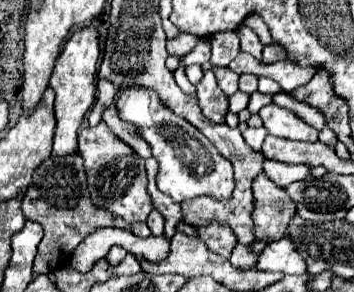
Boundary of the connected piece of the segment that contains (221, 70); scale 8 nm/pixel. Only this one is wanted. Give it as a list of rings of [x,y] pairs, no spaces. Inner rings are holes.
[[[206,62],[202,66],[202,71],[212,70],[216,75],[216,81],[218,81],[218,87],[226,93],[226,95],[232,95],[238,91],[238,75],[234,71],[230,71],[228,67],[214,67],[210,65],[210,62]]]

